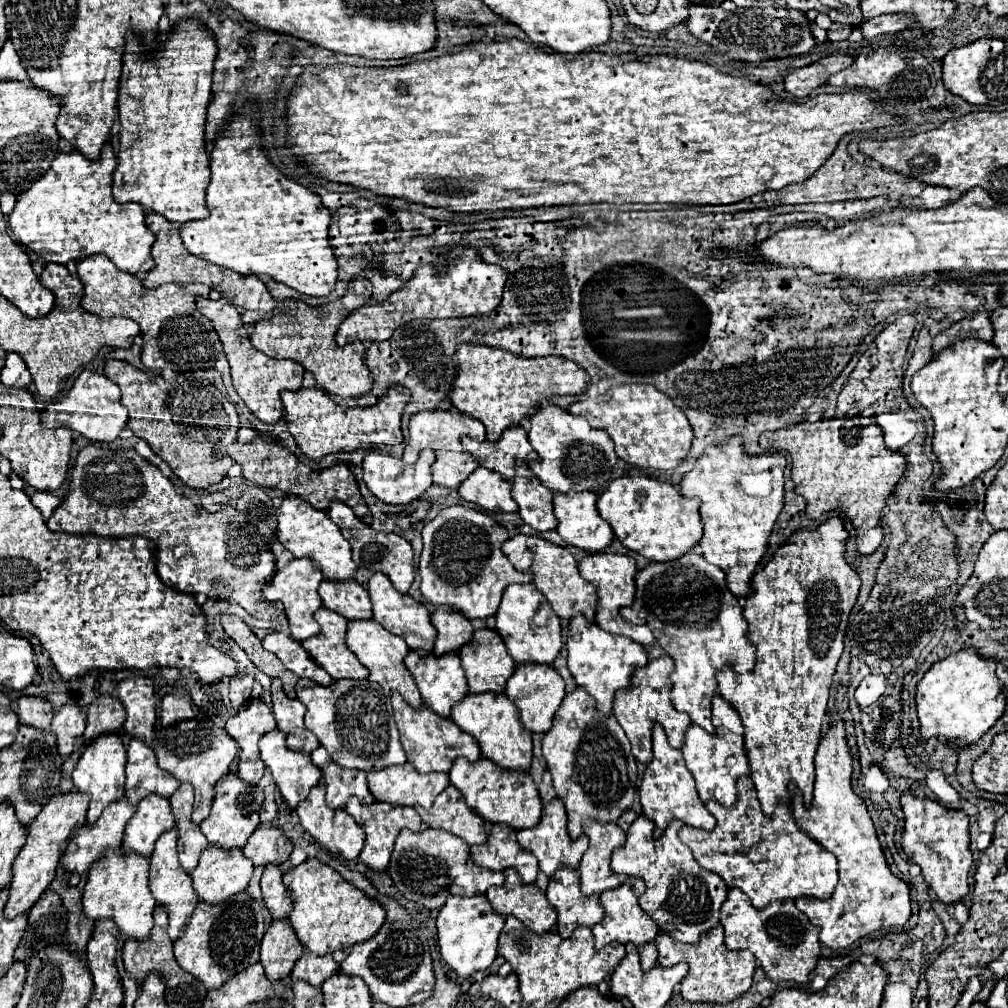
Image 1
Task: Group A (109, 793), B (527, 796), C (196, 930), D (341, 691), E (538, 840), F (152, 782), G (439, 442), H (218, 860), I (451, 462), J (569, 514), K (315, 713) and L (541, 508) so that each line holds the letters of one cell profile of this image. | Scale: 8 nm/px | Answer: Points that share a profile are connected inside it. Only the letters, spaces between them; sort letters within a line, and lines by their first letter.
A
B
C
D K
E
F
G
H
I
J
L

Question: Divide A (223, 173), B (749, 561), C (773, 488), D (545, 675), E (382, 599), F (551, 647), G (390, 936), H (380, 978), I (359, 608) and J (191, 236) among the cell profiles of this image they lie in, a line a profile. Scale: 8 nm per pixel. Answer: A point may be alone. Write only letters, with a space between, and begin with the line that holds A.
A J
B C
D
E
F
G H
I

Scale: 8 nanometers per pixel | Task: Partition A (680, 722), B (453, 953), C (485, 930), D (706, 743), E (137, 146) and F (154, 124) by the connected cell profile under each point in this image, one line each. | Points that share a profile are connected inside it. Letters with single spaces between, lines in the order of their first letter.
A
B C
D
E F

